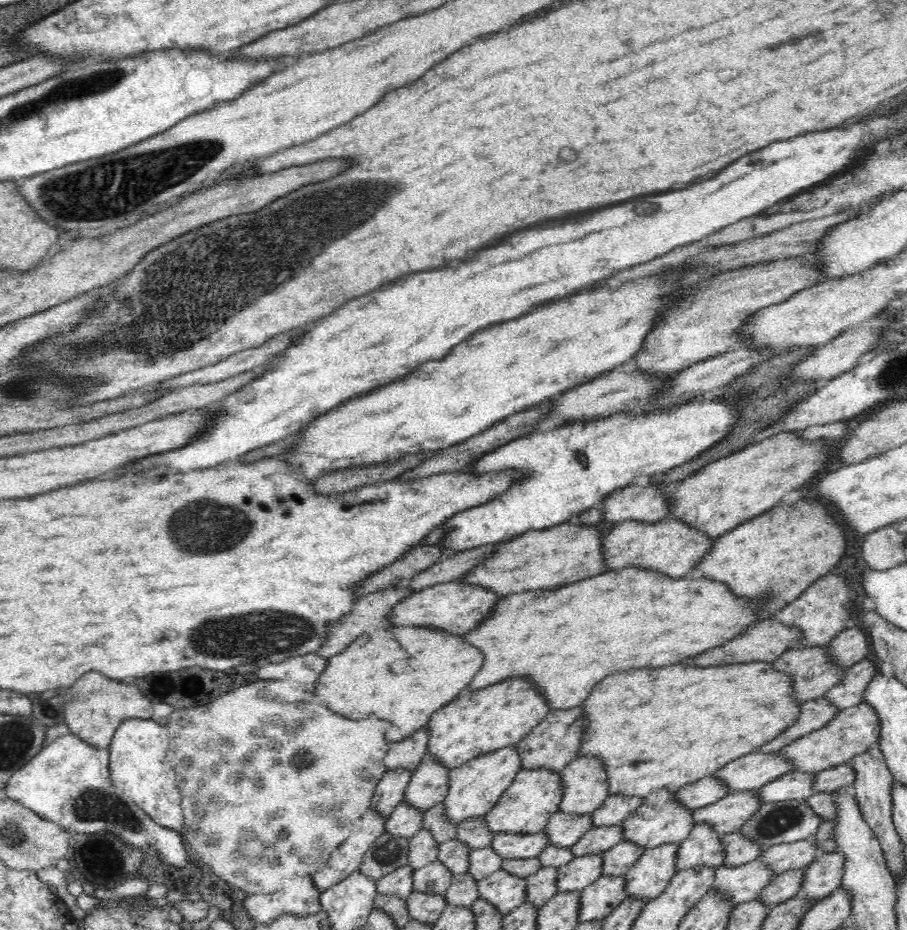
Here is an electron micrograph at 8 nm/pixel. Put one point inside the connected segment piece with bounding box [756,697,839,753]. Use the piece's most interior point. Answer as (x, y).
(814, 713)

